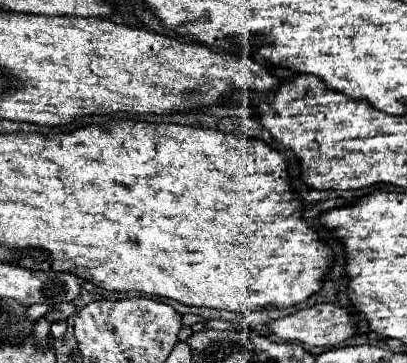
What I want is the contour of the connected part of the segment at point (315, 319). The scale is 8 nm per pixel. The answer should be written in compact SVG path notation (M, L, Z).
M317 303L313 307L305 307L301 311L295 311L291 315L271 321L269 331L271 331L271 335L275 335L277 339L283 339L283 341L299 341L303 345L335 347L335 345L341 345L345 339L353 337L357 333L357 327L355 327L353 315L347 309L343 309L339 305Z

